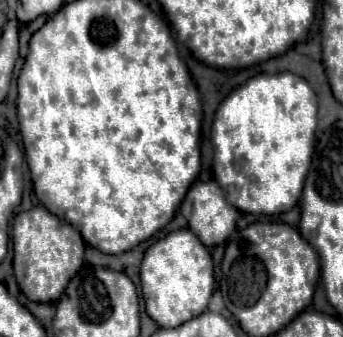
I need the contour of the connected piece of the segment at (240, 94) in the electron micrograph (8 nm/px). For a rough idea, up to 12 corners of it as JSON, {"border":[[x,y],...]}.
{"border":[[256,75],[212,125],[228,203],[280,215],[310,169],[314,91]]}

